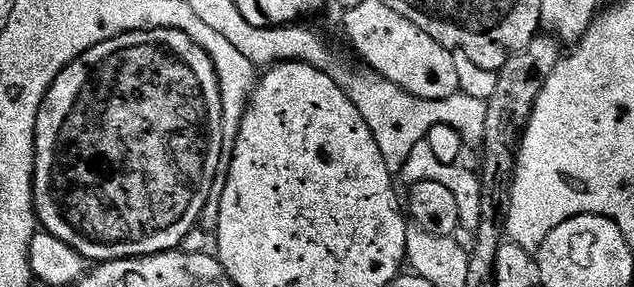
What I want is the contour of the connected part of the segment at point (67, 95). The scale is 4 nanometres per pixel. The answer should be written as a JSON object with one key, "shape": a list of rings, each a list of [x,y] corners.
{"shape":[[[136,29],[133,33],[124,33],[118,37],[107,39],[103,43],[99,43],[95,47],[88,49],[82,57],[76,57],[66,69],[64,69],[55,79],[55,83],[47,91],[47,95],[41,104],[41,110],[37,116],[37,126],[35,127],[35,167],[33,168],[33,206],[37,208],[37,219],[40,228],[44,232],[55,235],[55,239],[63,239],[63,243],[67,243],[67,247],[71,247],[80,257],[84,257],[86,262],[100,263],[103,261],[122,261],[128,257],[150,257],[156,253],[168,253],[177,251],[182,248],[181,245],[185,241],[185,236],[193,229],[193,224],[201,217],[201,212],[205,209],[205,204],[209,201],[209,196],[214,196],[215,186],[218,184],[217,172],[222,172],[223,157],[221,161],[221,153],[223,153],[223,130],[221,129],[221,105],[220,105],[220,89],[219,79],[216,77],[215,67],[209,58],[208,52],[199,47],[198,43],[192,41],[191,38],[181,29]]]}

